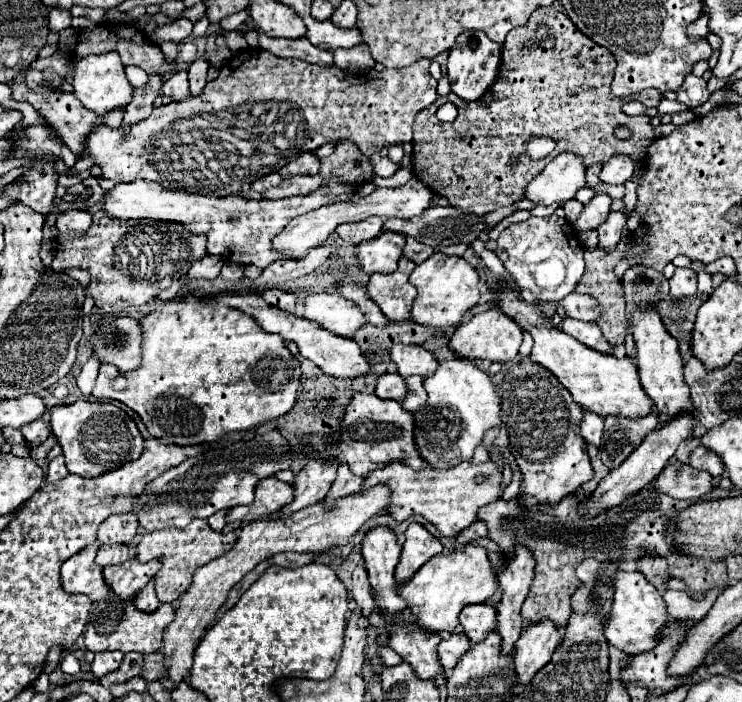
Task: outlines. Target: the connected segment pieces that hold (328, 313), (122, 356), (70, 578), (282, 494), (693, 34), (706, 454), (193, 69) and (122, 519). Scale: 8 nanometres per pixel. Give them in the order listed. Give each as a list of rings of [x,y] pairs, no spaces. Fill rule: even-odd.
[[[337,292],[309,294],[303,302],[303,318],[313,320],[321,324],[321,328],[347,338],[367,322],[355,302],[343,298]]]
[[[103,316],[99,326],[93,330],[93,336],[89,338],[93,356],[97,356],[101,364],[115,364],[121,372],[137,370],[141,366],[141,344],[143,332],[139,320],[129,316]]]
[[[99,542],[83,548],[77,556],[69,558],[61,566],[63,590],[71,594],[85,594],[91,600],[103,600],[109,594],[109,584],[105,584],[103,568],[95,564],[95,552]]]
[[[265,478],[257,484],[253,504],[231,508],[227,512],[227,522],[259,520],[281,510],[289,502],[293,502],[293,486],[277,478]]]
[[[703,12],[703,14],[687,28],[689,38],[707,38],[707,32],[709,32],[707,24],[709,24],[709,16]]]
[[[697,446],[697,448],[691,452],[691,456],[689,456],[689,466],[697,468],[697,470],[709,472],[713,478],[717,478],[717,476],[721,476],[721,474],[725,472],[725,466],[723,466],[723,462],[715,456],[715,452],[711,452],[711,450],[703,448],[703,446]]]
[[[205,56],[197,58],[191,66],[189,66],[189,86],[191,86],[191,94],[197,96],[201,94],[205,82],[207,82],[207,70],[209,70],[209,62]]]
[[[133,512],[113,514],[101,524],[101,528],[97,532],[97,540],[101,544],[115,544],[115,542],[129,544],[131,538],[137,534],[137,528],[139,528],[139,522]]]

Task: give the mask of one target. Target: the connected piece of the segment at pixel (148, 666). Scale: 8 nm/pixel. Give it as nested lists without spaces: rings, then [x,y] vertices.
[[[163,652],[145,656],[145,664],[143,664],[143,672],[141,672],[141,676],[145,680],[161,680],[161,678],[165,678],[165,672],[167,672],[167,668],[165,668]]]

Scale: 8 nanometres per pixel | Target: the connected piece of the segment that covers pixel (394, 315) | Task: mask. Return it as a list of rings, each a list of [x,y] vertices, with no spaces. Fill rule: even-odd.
[[[403,256],[395,272],[371,274],[367,284],[369,296],[391,322],[403,322],[411,318],[411,304],[417,296],[415,286],[409,284],[409,274],[413,268],[415,264]]]

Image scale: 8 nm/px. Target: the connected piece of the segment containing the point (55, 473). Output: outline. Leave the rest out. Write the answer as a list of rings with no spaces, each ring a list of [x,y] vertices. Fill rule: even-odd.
[[[57,456],[49,462],[49,468],[47,468],[47,482],[49,484],[55,484],[57,480],[63,480],[67,474],[69,474],[69,470],[65,468],[65,458],[63,456]]]

